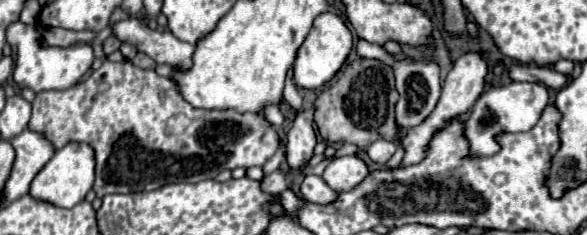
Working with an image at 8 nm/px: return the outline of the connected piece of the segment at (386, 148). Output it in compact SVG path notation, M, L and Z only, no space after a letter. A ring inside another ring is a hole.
M380 139L380 141L374 141L370 147L368 147L368 157L374 161L374 163L378 163L378 165L384 165L392 155L394 155L394 151L396 151L396 143L390 143L390 141L384 141L384 139Z

